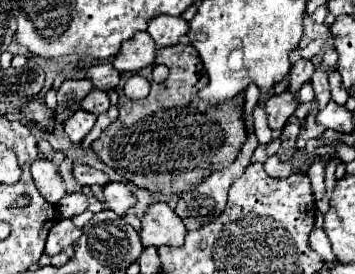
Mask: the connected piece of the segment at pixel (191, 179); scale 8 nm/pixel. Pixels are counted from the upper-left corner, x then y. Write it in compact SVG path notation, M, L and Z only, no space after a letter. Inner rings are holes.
M178 43L172 47L160 47L156 51L154 65L140 69L136 73L122 73L116 89L124 89L124 83L130 75L146 77L150 81L152 89L150 89L148 97L144 97L144 99L138 99L138 101L130 99L130 107L128 107L128 97L124 95L124 91L118 91L118 95L120 95L118 119L106 131L102 131L102 135L92 143L92 149L108 167L112 167L126 181L130 181L138 187L144 187L148 191L156 191L162 195L186 193L186 191L196 189L202 183L204 173L228 167L236 159L242 143L246 141L246 127L244 127L244 119L242 119L244 93L230 99L230 103L220 103L218 107L198 99L198 91L208 83L208 79L206 79L204 67L202 67L202 59L198 59L198 51L194 51L192 45ZM160 63L170 69L170 75L166 81L156 83L156 81L152 81L152 69L154 69L154 65L160 65Z

